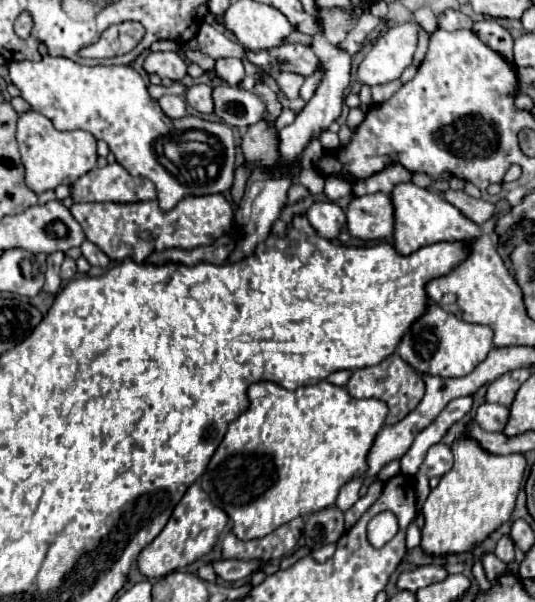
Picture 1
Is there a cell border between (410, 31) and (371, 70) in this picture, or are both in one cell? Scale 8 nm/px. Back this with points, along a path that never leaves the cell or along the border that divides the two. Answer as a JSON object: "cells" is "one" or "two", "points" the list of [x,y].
{"cells":"one","points":[[388,50]]}

